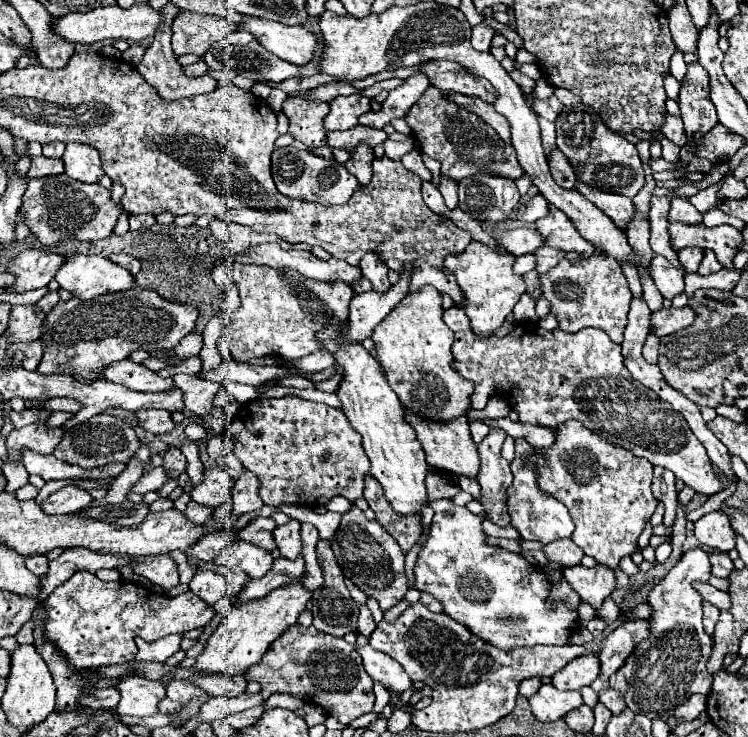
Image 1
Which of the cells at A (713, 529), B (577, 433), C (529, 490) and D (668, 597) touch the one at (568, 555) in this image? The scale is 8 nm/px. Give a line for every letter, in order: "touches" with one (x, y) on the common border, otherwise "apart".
A: apart
B: touches (577, 545)
C: touches (556, 540)
D: apart

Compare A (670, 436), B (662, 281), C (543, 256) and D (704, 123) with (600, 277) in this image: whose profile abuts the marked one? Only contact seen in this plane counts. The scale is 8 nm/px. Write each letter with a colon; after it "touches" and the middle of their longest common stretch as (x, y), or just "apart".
A: touches (594, 327)
B: apart
C: touches (554, 266)
D: apart

